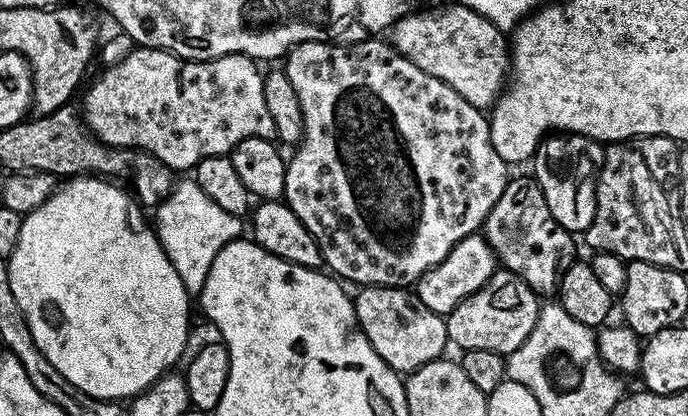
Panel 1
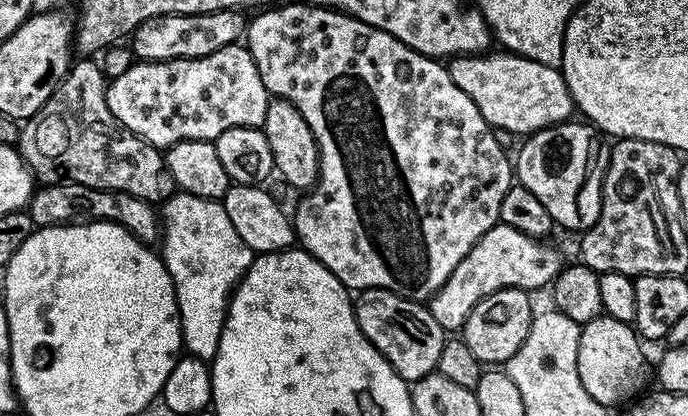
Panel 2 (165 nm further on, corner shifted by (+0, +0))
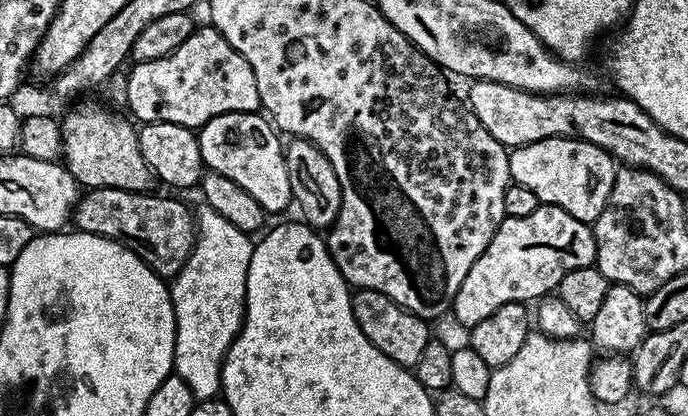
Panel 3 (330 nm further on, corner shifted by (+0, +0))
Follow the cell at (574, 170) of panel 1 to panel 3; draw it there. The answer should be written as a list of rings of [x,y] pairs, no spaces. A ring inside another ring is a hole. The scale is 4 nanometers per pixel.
[[[555,136],[538,142],[523,144],[520,148],[511,149],[508,153],[510,177],[515,183],[526,186],[526,190],[534,190],[541,204],[553,204],[566,210],[574,218],[585,222],[594,222],[598,214],[606,206],[610,198],[610,190],[614,186],[614,178],[618,167],[606,150],[594,146],[585,140],[574,140],[571,136]]]

